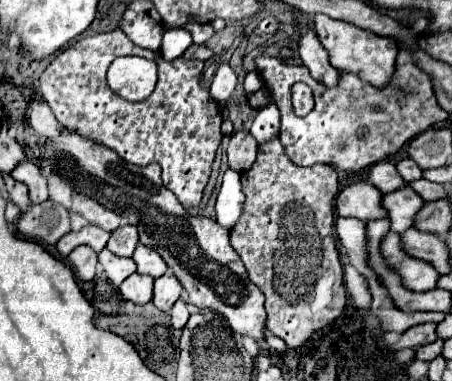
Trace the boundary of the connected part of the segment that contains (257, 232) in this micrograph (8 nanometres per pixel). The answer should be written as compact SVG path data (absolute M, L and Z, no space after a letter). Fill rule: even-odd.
M279 138L269 144L259 146L259 154L255 164L241 174L241 184L245 192L245 212L239 224L231 230L231 246L241 256L249 278L253 284L265 294L265 310L267 310L267 328L279 336L291 350L303 346L313 332L327 326L335 320L341 310L345 308L345 286L343 286L343 268L333 236L333 202L339 192L337 172L333 166L327 164L313 164L313 166L297 166L293 160L283 152ZM331 270L331 296L327 296L321 304L317 300L317 284L323 272Z

